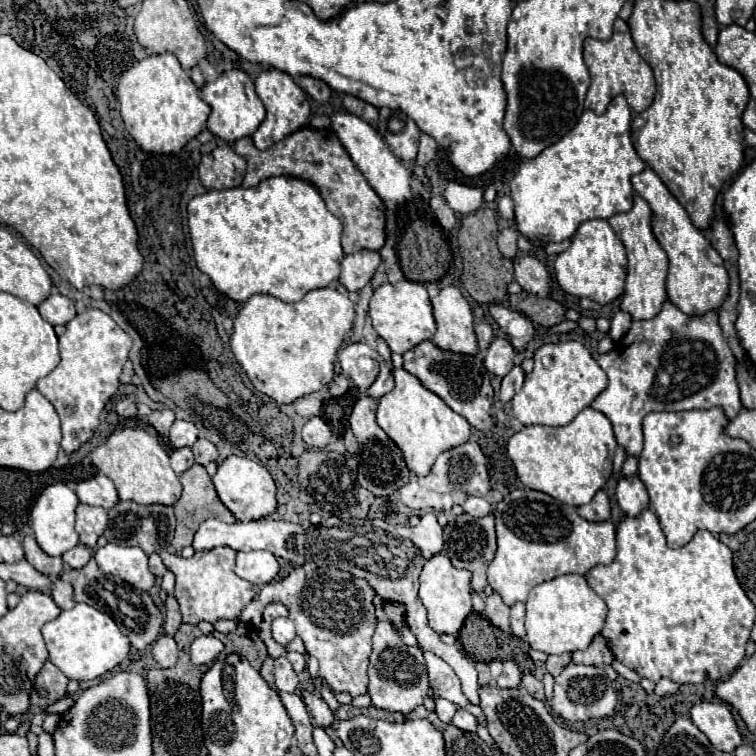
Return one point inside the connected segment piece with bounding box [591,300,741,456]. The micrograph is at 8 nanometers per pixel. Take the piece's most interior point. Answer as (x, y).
(671, 362)

